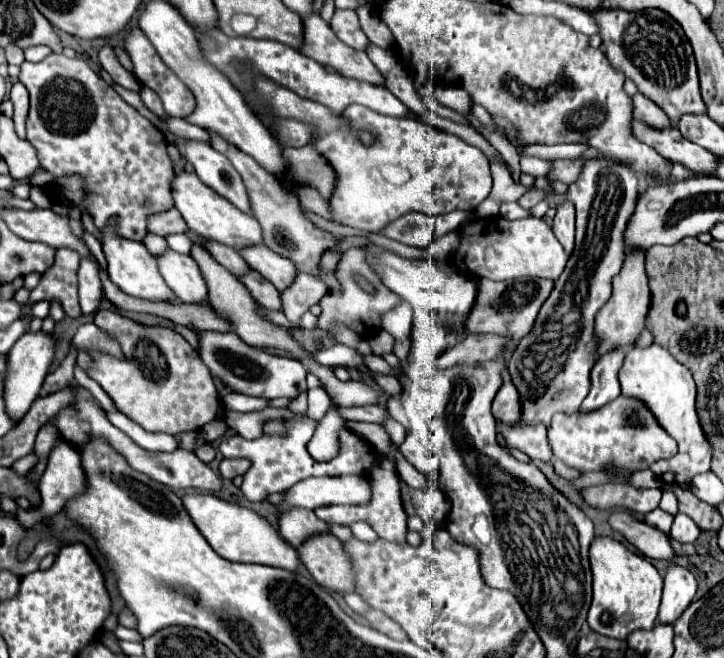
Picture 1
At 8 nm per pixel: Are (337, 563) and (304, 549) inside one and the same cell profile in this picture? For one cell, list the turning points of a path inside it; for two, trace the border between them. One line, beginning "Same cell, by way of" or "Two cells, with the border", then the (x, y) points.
Same cell, by way of (321, 556)

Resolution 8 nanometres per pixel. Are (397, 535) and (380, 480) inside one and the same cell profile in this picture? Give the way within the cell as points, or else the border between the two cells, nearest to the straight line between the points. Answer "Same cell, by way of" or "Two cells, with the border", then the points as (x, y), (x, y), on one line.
Same cell, by way of (398, 519)

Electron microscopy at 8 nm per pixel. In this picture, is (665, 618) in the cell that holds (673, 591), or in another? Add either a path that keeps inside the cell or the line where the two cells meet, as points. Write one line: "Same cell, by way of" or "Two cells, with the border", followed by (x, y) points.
Same cell, by way of (670, 605)

